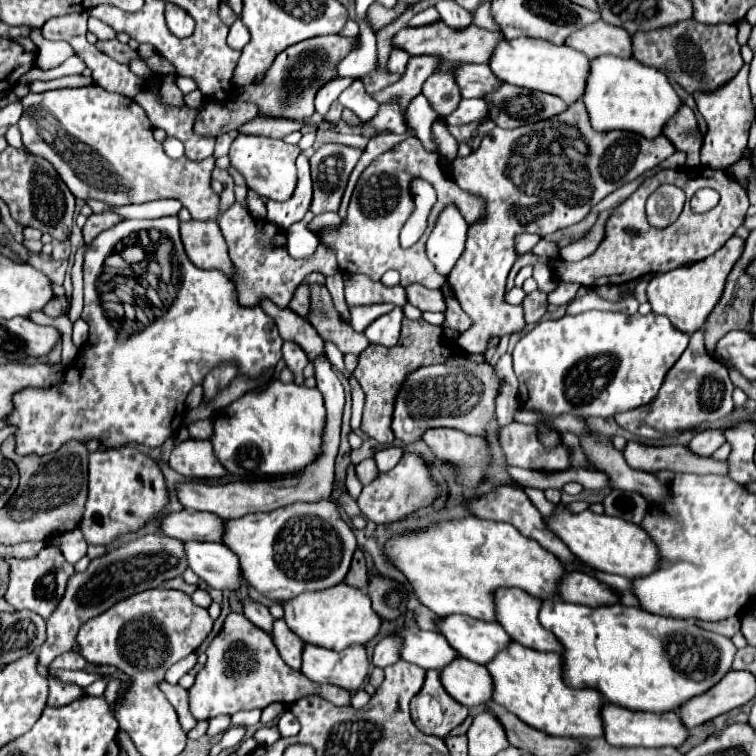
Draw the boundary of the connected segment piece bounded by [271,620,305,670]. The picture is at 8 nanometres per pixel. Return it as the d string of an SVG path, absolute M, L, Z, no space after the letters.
M275 620L271 636L273 636L273 642L275 642L281 658L293 670L299 670L301 668L301 650L305 648L305 642L301 638L297 638L297 634L293 634L289 630L289 626L285 626L285 620Z

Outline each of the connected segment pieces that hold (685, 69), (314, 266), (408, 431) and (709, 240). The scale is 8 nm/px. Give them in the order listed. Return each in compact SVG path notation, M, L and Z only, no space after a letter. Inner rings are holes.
M695 20L679 22L677 26L667 26L655 30L653 34L635 34L633 36L633 58L645 66L653 66L661 72L667 72L669 78L677 80L685 92L713 92L719 90L725 82L733 80L739 68L743 66L739 44L737 44L737 26L735 24L717 24L705 26Z
M233 204L227 212L219 216L219 228L229 244L229 256L237 270L233 282L239 290L241 306L255 306L261 298L269 298L279 308L287 308L293 298L293 290L297 290L297 286L305 280L307 274L321 272L325 276L331 276L337 272L337 260L331 250L317 250L315 256L307 262L291 260L285 250L285 230L277 228L269 220L253 218L239 204Z
M451 358L437 366L425 366L421 370L415 370L413 374L409 374L409 378L405 380L405 384L397 396L397 402L395 402L391 428L405 446L421 440L425 430L435 428L435 426L459 426L459 430L463 430L467 434L485 436L485 426L495 418L495 408L497 408L495 402L497 402L499 390L501 390L501 378L497 376L495 366L491 366L487 362L473 364L473 362L467 362L461 358Z
M705 166L703 168L679 168L679 170L667 168L667 170L659 170L651 178L645 178L639 184L639 188L623 204L619 204L615 208L615 212L607 218L605 236L603 236L599 248L591 256L587 256L579 262L567 262L561 258L557 242L545 240L545 238L533 248L533 252L537 252L541 258L551 262L551 270L559 282L575 282L585 288L589 288L589 286L597 288L603 284L619 286L629 280L641 278L643 274L669 272L673 268L679 268L687 260L699 262L699 260L705 260L707 256L715 254L735 234L735 230L743 224L747 208L749 208L749 200L747 200L745 190L733 178L729 178L729 174L725 174L723 170L713 170L713 168L705 168ZM661 184L679 186L687 196L687 202L685 202L685 208L677 221L663 230L657 230L657 228L649 226L649 222L645 218L645 200ZM701 188L717 190L721 200L709 212L693 214L689 208L689 200Z

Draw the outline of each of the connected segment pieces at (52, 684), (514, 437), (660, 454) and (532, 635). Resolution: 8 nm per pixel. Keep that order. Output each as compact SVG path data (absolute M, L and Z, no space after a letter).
M55 676L49 678L49 700L47 700L49 704L63 706L63 704L73 702L73 700L77 700L81 696L85 696L85 690L81 686L77 686L77 684L65 684L59 678L55 680Z
M513 422L499 430L501 448L507 456L507 464L529 470L565 470L569 466L569 454L565 446L545 452L537 440L537 428L531 424Z
M627 442L623 456L631 468L645 472L691 472L691 474L727 474L727 462L695 456L687 446L645 446Z
M501 588L495 594L495 606L497 622L515 642L533 650L561 654L561 642L557 642L537 618L541 610L539 598L533 598L521 588Z

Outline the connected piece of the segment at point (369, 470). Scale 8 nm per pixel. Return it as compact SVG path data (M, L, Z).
M359 462L357 466L355 466L355 472L357 472L357 476L359 476L359 480L361 480L361 484L363 486L367 486L369 482L373 482L373 478L377 476L377 466L375 466L375 462Z

